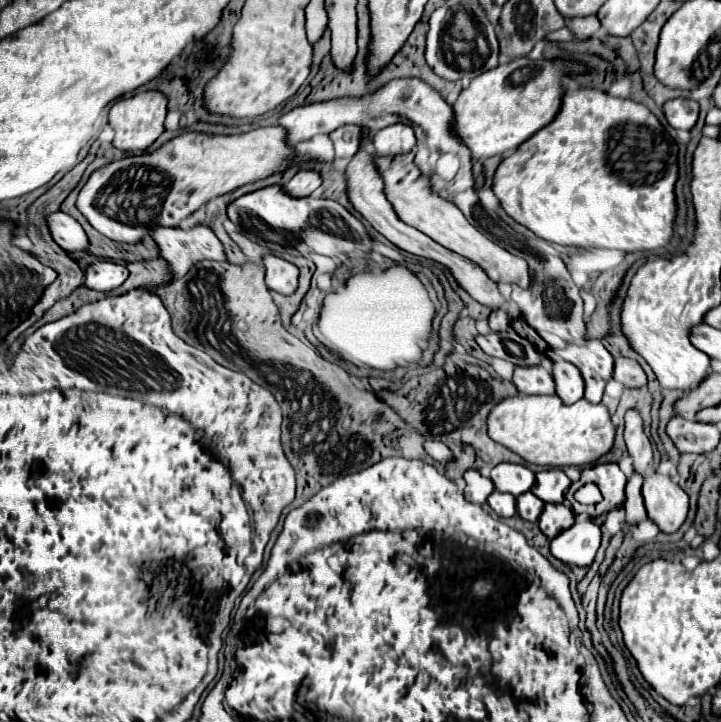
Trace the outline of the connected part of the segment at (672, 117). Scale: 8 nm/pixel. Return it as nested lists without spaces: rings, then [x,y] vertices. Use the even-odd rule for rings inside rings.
[[[676,98],[676,100],[668,100],[662,110],[664,110],[664,116],[666,116],[668,124],[674,130],[690,130],[698,120],[700,106],[694,100]]]

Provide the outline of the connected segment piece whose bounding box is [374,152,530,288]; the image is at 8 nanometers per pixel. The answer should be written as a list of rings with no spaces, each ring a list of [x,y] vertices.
[[[414,152],[408,154],[398,154],[398,156],[376,156],[374,158],[374,166],[378,170],[378,174],[384,180],[384,194],[388,198],[388,202],[392,204],[396,216],[424,232],[426,236],[430,236],[434,242],[438,242],[440,246],[476,262],[486,274],[488,278],[492,278],[494,282],[508,282],[508,284],[518,284],[522,288],[530,286],[530,274],[528,274],[528,264],[522,258],[512,256],[510,252],[506,252],[504,248],[500,248],[498,244],[490,242],[484,234],[480,234],[480,230],[476,230],[466,218],[464,214],[448,200],[436,196],[436,192],[432,192],[430,188],[430,178],[424,176],[416,164],[414,164]]]

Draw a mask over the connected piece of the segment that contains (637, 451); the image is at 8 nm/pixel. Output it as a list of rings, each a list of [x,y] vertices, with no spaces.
[[[636,410],[626,412],[626,428],[624,428],[624,440],[630,452],[630,458],[634,462],[634,470],[640,476],[646,476],[648,464],[652,462],[652,442],[642,430],[642,418]]]

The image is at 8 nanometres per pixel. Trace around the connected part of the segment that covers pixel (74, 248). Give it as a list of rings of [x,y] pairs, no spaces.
[[[54,212],[48,216],[48,226],[54,242],[66,252],[78,252],[88,248],[88,236],[72,216],[64,212]]]

